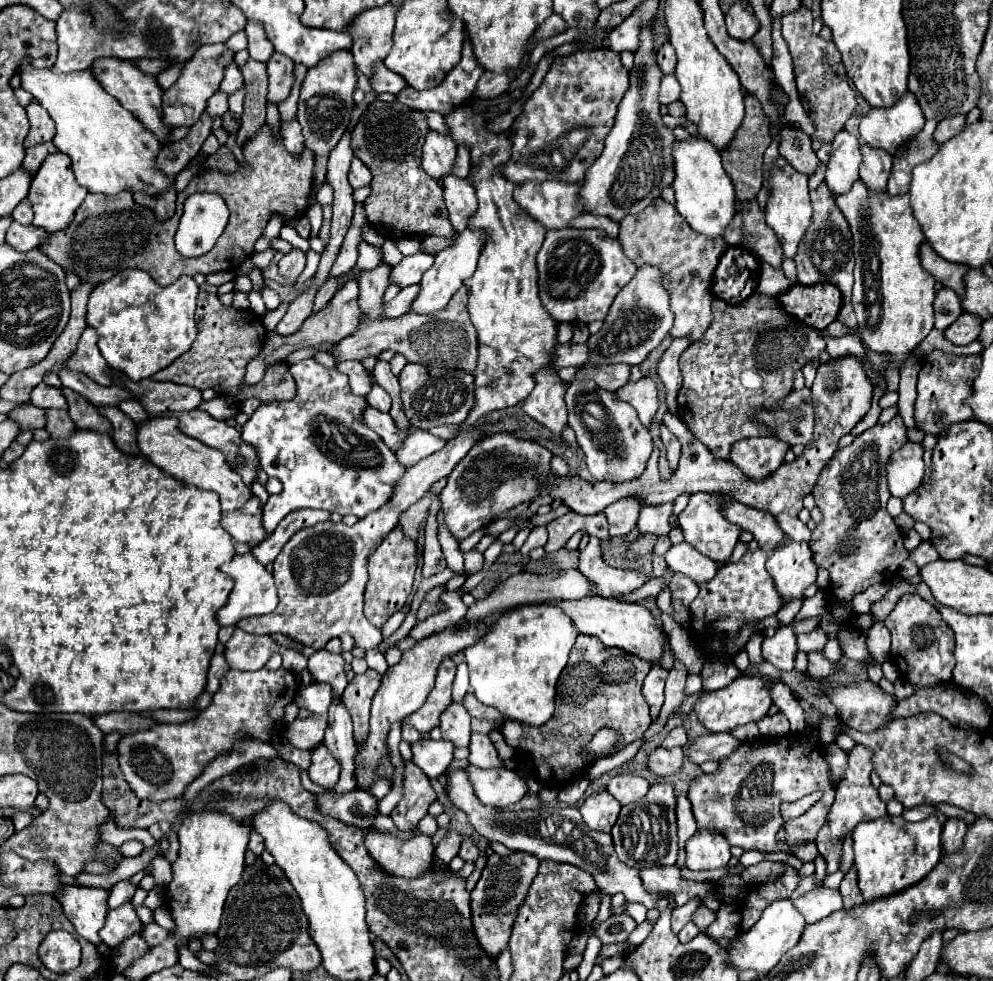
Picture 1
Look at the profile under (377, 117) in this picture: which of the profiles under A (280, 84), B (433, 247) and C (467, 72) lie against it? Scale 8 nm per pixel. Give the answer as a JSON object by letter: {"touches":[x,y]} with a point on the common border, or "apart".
{"A":"apart","B":{"touches":[439,235]},"C":{"touches":[407,106]}}

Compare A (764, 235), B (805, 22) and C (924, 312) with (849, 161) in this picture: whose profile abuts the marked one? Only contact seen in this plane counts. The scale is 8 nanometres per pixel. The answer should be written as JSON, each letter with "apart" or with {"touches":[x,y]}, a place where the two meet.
{"A":"apart","B":{"touches":[836,134]},"C":{"touches":[846,191]}}

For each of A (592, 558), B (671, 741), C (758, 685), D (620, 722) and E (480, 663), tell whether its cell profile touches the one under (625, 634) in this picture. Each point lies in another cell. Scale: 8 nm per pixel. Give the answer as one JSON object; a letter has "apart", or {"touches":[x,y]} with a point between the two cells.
{"A":{"touches":[602,596]},"B":"apart","C":"apart","D":{"touches":[616,647]},"E":{"touches":[568,617]}}

